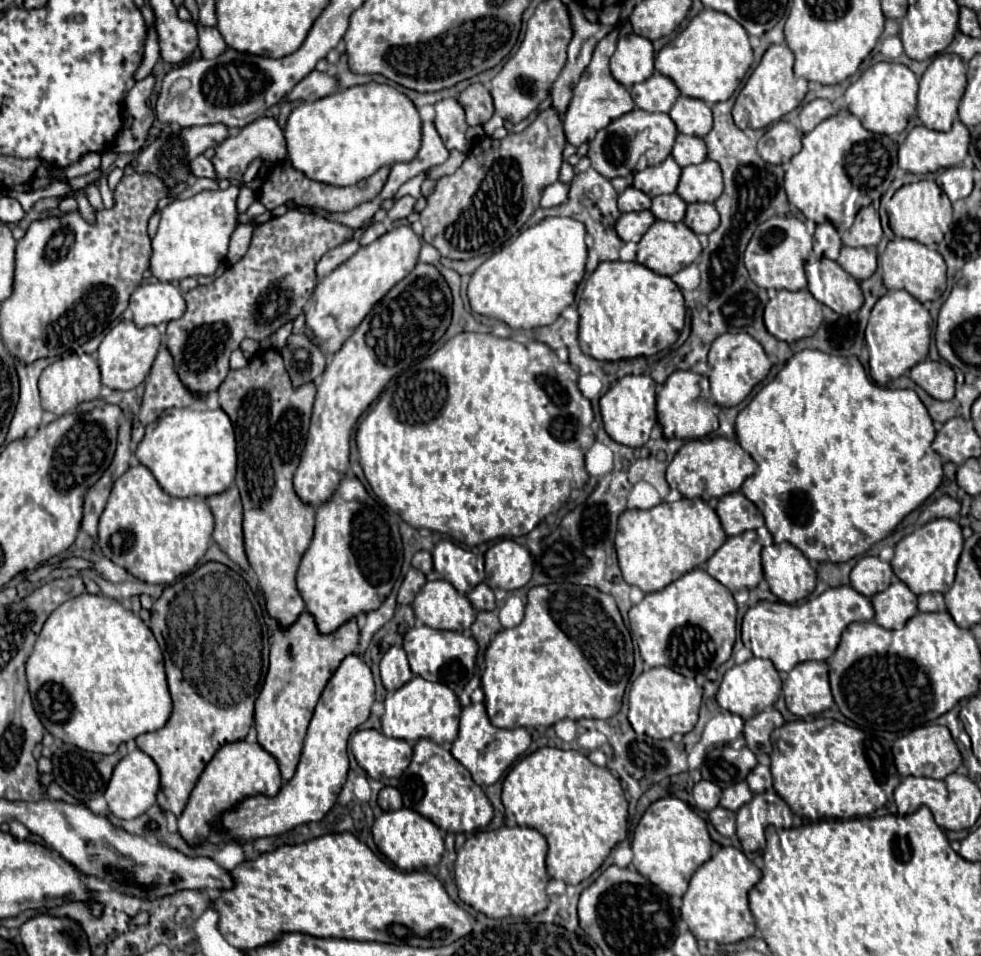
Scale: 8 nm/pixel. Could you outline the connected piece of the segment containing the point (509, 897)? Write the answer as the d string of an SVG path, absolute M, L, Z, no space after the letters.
M500 827L492 831L478 831L466 839L454 863L454 879L458 895L476 911L502 917L532 917L548 905L546 885L546 839L530 827Z

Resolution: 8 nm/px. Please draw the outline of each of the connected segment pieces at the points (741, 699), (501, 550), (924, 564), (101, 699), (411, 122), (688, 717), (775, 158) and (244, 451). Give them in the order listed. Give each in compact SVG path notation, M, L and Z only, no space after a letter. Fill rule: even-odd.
M748 659L742 665L734 665L732 669L728 669L724 673L724 679L720 683L720 689L716 693L716 701L722 709L726 711L734 711L736 715L742 715L742 719L750 719L758 713L762 713L764 709L772 707L782 691L782 681L778 671L774 669L774 665L770 663L770 659Z
M502 539L485 554L486 585L514 591L532 577L532 559L526 547L512 539Z
M934 519L928 521L926 525L918 527L914 533L906 535L894 549L894 559L892 559L892 569L894 575L904 581L910 591L914 591L916 595L922 593L946 593L952 583L954 583L954 575L956 575L956 563L958 557L962 553L962 527L958 521L954 519Z
M82 593L50 613L26 661L26 675L34 709L46 731L90 753L114 753L120 743L164 727L172 713L164 657L152 631L140 617L104 595Z
M368 83L342 89L296 107L286 123L286 159L308 179L328 185L356 185L382 165L410 161L420 147L422 121L410 99L390 85Z
M654 667L632 681L628 701L628 721L636 733L652 739L670 739L674 733L684 735L692 731L702 703L702 687L698 687L694 679L686 679L668 667Z
M778 121L766 129L758 141L758 153L766 163L782 165L802 149L802 131L788 121Z
M276 349L258 351L250 359L250 365L246 365L240 371L230 371L226 381L218 387L220 407L226 411L226 415L230 415L230 421L234 423L234 431L236 431L236 443L238 443L236 485L240 489L242 507L244 507L242 529L244 529L246 557L248 557L252 571L258 577L262 597L266 599L266 611L274 621L278 621L282 629L288 629L304 611L304 601L296 589L296 571L298 571L302 555L306 553L312 541L314 509L304 505L294 493L292 475L298 467L300 453L306 443L314 395L316 395L314 383L308 383L306 387L298 391L290 387L290 379L286 375L282 357Z

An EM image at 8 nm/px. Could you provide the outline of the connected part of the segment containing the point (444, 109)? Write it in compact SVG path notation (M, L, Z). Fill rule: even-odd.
M442 99L436 105L436 119L434 125L448 149L458 149L462 153L470 151L470 143L466 141L466 121L464 109L456 99Z

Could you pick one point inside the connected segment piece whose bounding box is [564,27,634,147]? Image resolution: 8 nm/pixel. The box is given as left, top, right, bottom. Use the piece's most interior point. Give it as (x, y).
(598, 99)

